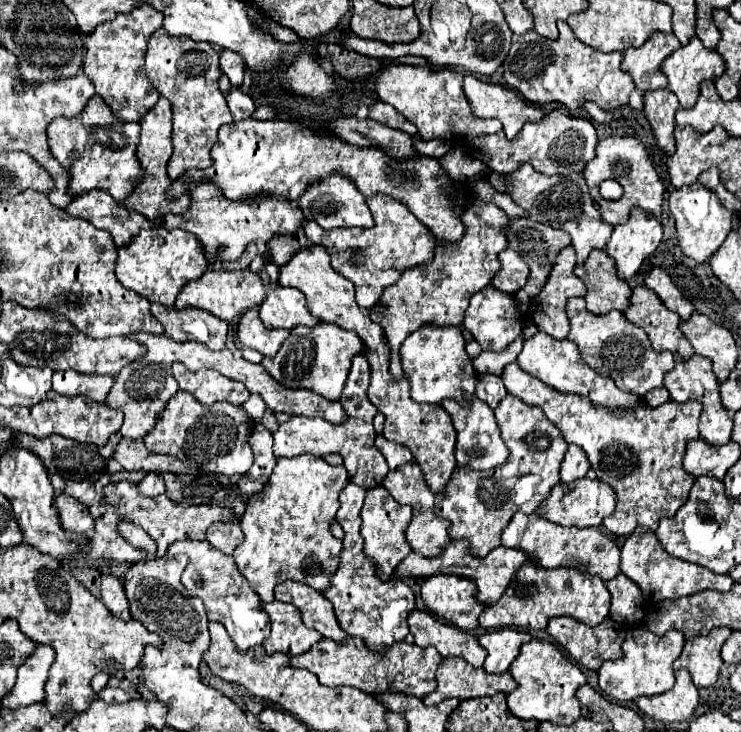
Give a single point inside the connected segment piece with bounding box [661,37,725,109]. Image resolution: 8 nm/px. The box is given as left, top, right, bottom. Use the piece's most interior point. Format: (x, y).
(686, 68)

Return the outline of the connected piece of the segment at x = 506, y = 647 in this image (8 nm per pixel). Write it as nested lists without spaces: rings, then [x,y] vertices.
[[[499,629],[491,633],[483,633],[479,637],[479,645],[487,649],[485,659],[485,671],[487,673],[505,673],[509,671],[509,665],[517,657],[523,643],[531,641],[531,635],[527,631],[517,629]]]

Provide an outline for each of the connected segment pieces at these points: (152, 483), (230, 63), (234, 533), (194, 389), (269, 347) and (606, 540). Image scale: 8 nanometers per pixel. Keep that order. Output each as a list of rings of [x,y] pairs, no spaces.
[[[149,473],[143,481],[139,481],[139,491],[147,497],[157,497],[157,495],[165,493],[163,479],[157,473]]]
[[[221,49],[221,71],[229,77],[233,87],[241,87],[243,83],[243,75],[245,75],[245,63],[243,57],[233,53],[233,51],[225,51]]]
[[[233,521],[233,525],[221,525],[221,523],[211,525],[207,529],[207,541],[215,549],[231,555],[235,551],[235,547],[241,543],[241,527],[239,527],[239,521]]]
[[[175,363],[173,375],[181,389],[193,393],[205,405],[213,405],[217,401],[243,405],[250,396],[243,383],[231,381],[217,371],[195,371],[193,373],[185,365]]]
[[[249,309],[239,321],[237,337],[245,347],[257,349],[265,357],[275,357],[281,343],[289,337],[289,331],[287,329],[267,329],[259,321],[257,309]]]
[[[517,511],[511,517],[507,529],[503,531],[503,545],[537,555],[537,559],[541,561],[541,565],[545,569],[575,567],[575,569],[581,569],[583,573],[597,575],[603,581],[609,581],[621,573],[619,571],[619,547],[601,529],[595,529],[595,527],[587,527],[587,529],[561,527],[561,525],[551,523],[551,521],[543,521],[537,513],[523,515],[521,511]]]

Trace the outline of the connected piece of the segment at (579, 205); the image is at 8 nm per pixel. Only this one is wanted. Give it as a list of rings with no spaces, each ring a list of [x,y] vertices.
[[[521,165],[509,177],[509,195],[519,207],[529,211],[529,215],[551,223],[557,229],[565,229],[571,235],[573,247],[577,251],[577,265],[583,265],[593,249],[605,249],[613,227],[601,221],[601,215],[593,207],[589,189],[581,173],[547,177],[537,173],[531,165]]]

